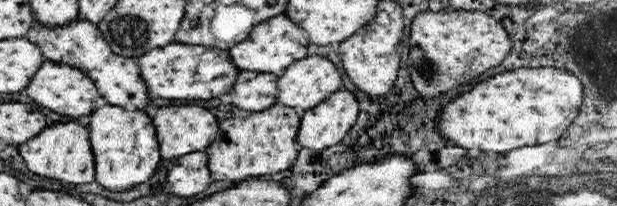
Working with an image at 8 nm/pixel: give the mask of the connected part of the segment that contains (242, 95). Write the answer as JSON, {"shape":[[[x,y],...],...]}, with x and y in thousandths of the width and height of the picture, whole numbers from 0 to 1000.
{"shape":[[[391,345],[374,422],[374,500],[397,539],[420,539],[451,500],[452,383],[446,354]]]}

